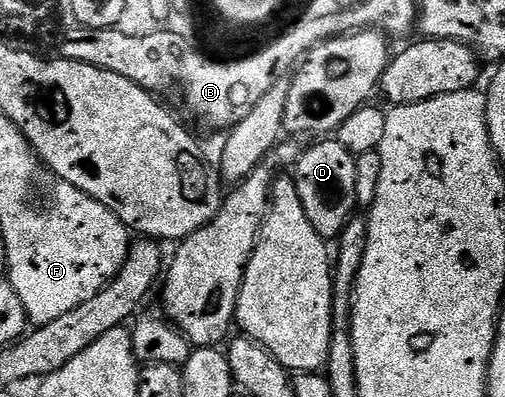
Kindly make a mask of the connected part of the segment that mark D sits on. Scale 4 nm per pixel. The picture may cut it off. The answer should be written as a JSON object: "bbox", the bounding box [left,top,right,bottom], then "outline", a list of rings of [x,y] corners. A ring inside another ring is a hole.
{"bbox":[294,138,357,242],"outline":[[[324,138],[313,148],[305,147],[294,161],[294,179],[298,198],[302,198],[302,210],[310,218],[310,226],[326,242],[339,237],[348,221],[357,215],[356,203],[356,157],[343,148],[335,138]]]}

